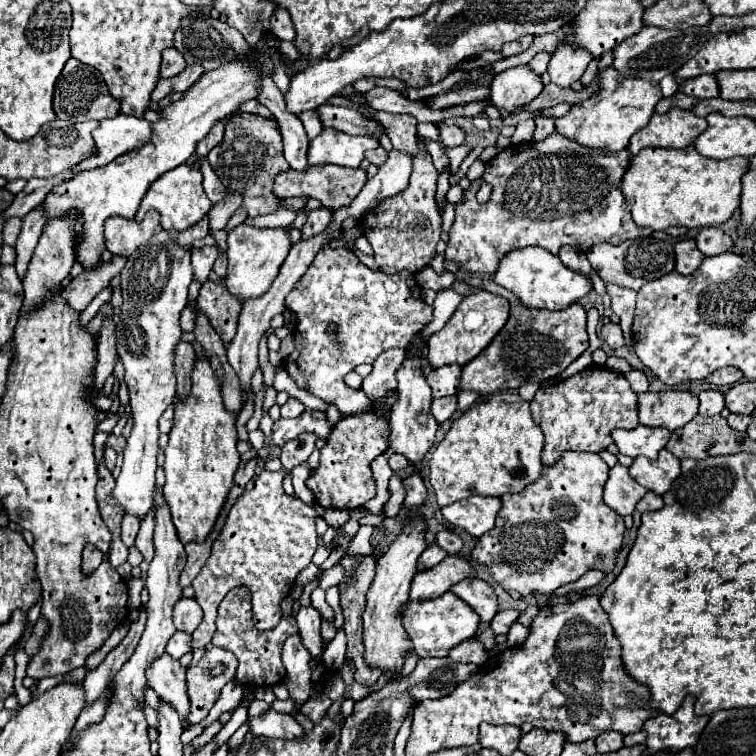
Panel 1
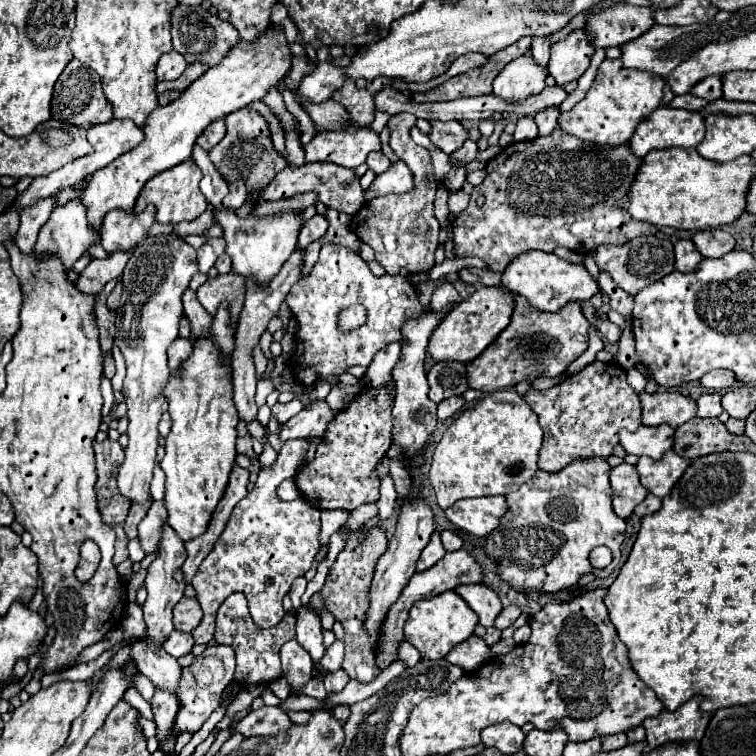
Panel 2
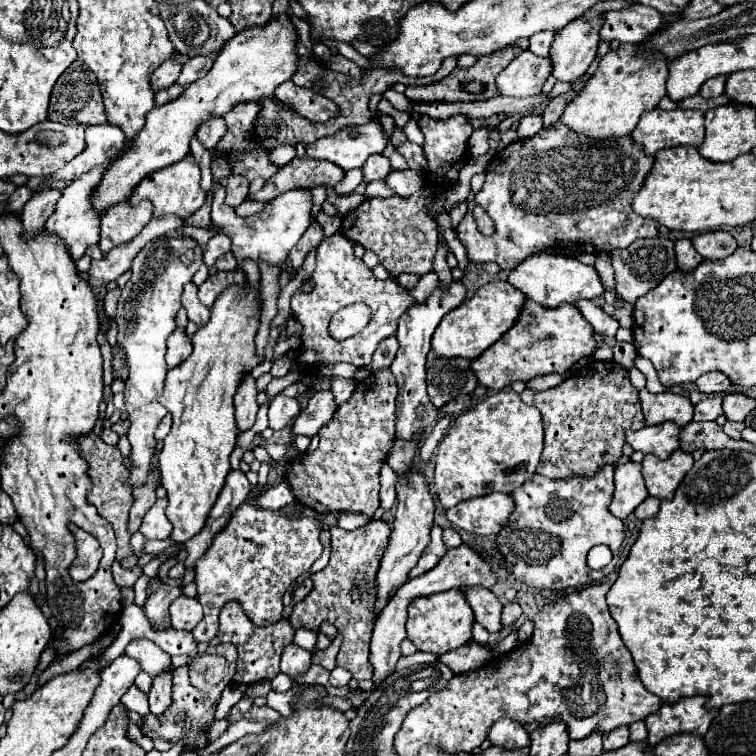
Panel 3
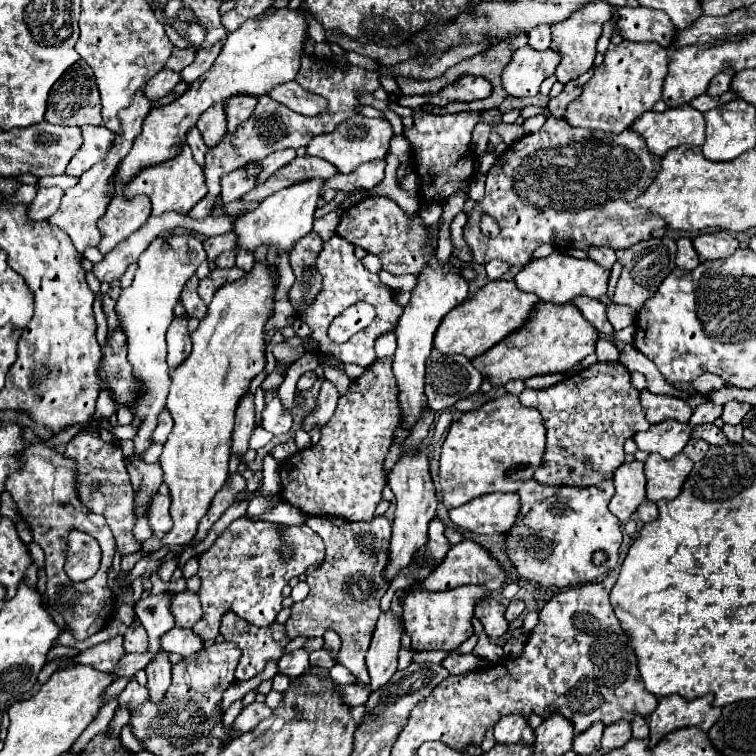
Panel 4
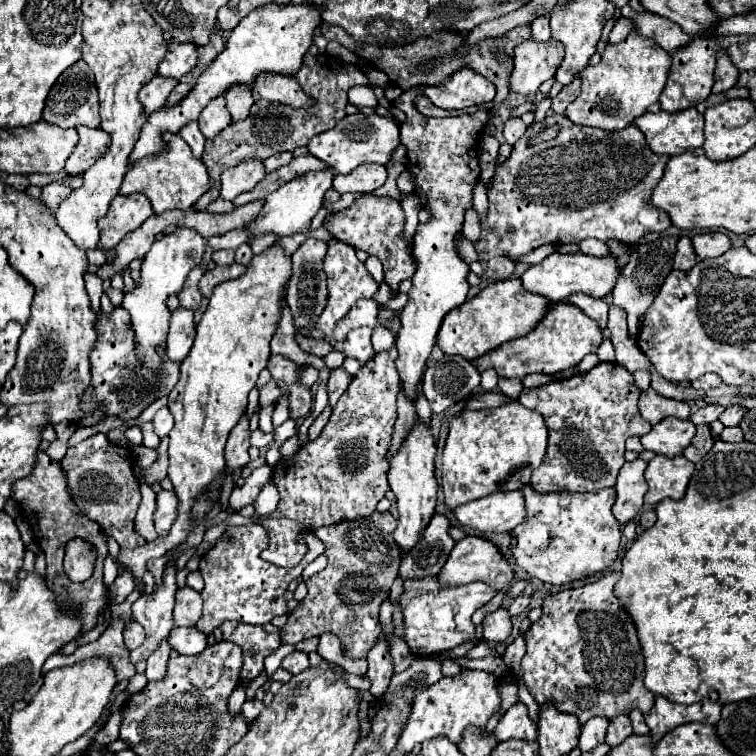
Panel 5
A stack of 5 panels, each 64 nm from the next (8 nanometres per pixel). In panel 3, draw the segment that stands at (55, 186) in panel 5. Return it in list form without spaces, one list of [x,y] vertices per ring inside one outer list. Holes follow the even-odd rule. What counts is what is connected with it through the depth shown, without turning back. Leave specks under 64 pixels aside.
[[[54,188],[48,192],[40,192],[26,202],[26,206],[22,208],[22,214],[20,214],[24,242],[32,240],[32,236],[36,236],[36,232],[46,224],[46,220],[50,218],[50,214],[56,208],[58,198],[60,198],[60,192]]]

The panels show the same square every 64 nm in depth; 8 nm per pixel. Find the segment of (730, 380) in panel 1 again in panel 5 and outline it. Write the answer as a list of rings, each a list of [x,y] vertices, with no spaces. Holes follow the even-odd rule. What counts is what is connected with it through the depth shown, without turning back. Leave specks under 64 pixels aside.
[[[704,374],[704,376],[700,376],[698,380],[692,382],[694,388],[702,388],[702,390],[710,390],[710,388],[720,386],[720,384],[722,384],[722,380],[720,380],[720,376],[716,376],[716,374]]]

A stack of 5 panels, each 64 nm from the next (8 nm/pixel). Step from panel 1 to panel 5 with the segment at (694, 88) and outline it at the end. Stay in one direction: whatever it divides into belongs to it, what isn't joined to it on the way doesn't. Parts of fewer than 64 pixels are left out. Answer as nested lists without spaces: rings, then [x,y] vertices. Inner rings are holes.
[[[720,52],[720,60],[718,60],[718,66],[716,66],[716,76],[714,76],[712,92],[720,94],[720,92],[726,92],[732,86],[736,86],[738,74],[740,74],[738,68],[728,60],[728,56],[724,56],[724,52]]]

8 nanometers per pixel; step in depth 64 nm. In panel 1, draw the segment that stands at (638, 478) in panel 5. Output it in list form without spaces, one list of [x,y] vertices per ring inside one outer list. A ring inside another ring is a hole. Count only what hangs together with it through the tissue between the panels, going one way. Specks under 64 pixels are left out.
[[[616,464],[610,470],[610,478],[604,486],[604,502],[610,504],[620,516],[632,514],[634,506],[638,504],[638,500],[646,494],[647,490],[644,486],[636,484],[630,476],[628,476],[628,468]]]

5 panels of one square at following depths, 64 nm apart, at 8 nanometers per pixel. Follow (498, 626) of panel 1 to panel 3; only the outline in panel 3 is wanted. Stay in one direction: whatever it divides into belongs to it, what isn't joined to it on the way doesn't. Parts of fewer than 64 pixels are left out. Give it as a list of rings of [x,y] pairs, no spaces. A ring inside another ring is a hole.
[[[512,602],[512,604],[504,606],[504,612],[502,612],[502,624],[504,624],[504,626],[514,624],[514,620],[518,620],[520,614],[522,614],[522,608],[520,608],[518,602]]]

